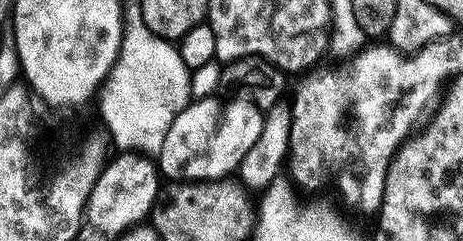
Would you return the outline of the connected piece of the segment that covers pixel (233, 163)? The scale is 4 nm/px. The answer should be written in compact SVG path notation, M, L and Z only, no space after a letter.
M219 97L196 99L187 104L177 121L169 125L165 145L157 157L162 178L167 181L226 179L238 172L239 163L261 137L264 112L247 97L235 97L224 105Z

